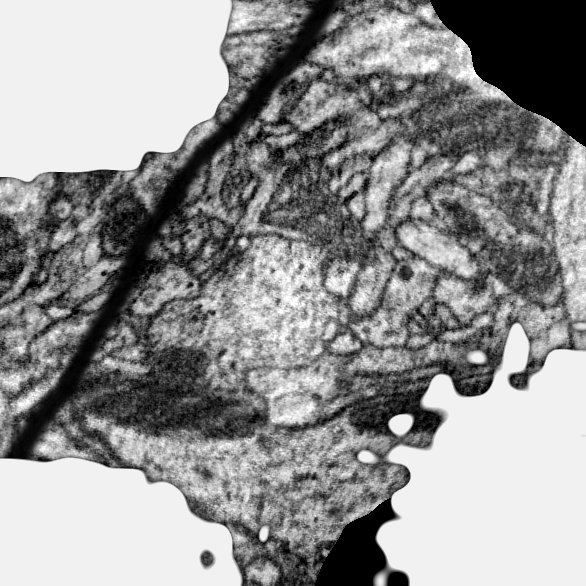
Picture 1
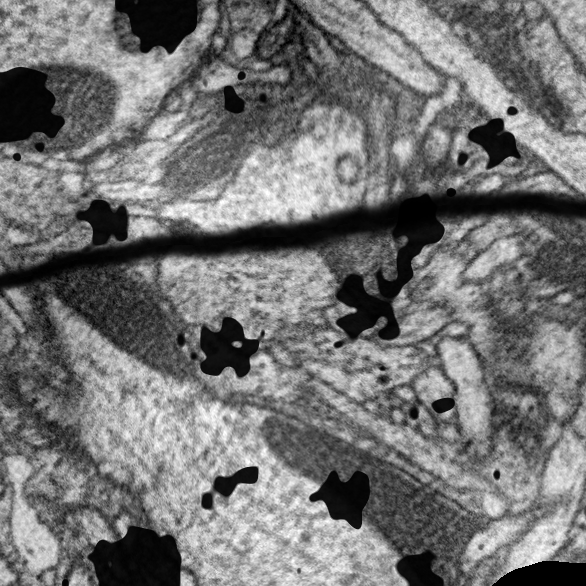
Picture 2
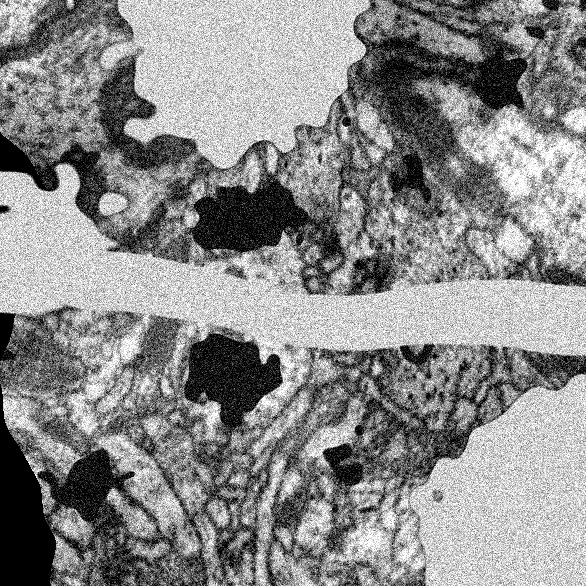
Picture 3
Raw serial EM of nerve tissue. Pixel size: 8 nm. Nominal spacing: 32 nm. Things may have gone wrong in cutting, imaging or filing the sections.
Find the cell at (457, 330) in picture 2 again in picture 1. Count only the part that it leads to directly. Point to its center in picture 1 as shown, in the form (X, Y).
(422, 210)

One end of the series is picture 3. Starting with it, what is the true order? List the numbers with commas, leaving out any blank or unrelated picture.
3, 1, 2

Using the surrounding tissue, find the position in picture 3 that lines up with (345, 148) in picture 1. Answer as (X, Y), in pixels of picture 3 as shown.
(364, 521)

